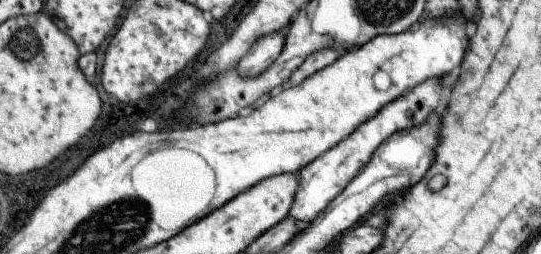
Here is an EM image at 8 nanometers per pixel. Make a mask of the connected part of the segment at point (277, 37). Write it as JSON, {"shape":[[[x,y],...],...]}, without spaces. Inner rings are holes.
{"shape":[[[284,32],[266,34],[258,38],[236,64],[237,74],[241,78],[256,77],[267,70],[268,66],[279,56],[283,48]]]}

